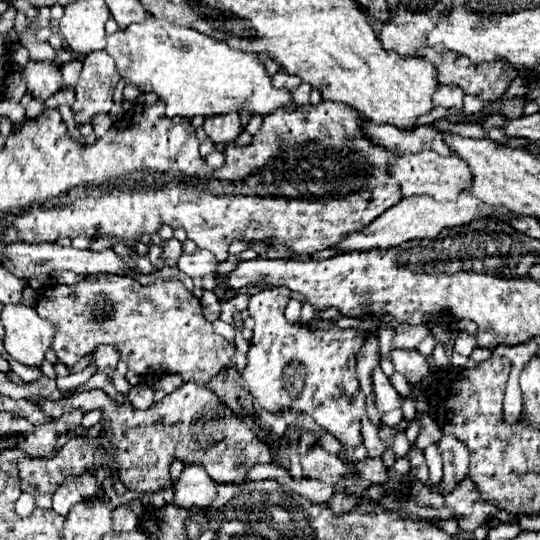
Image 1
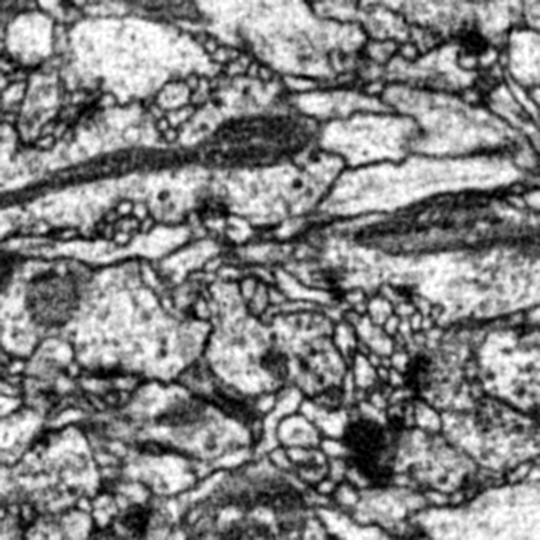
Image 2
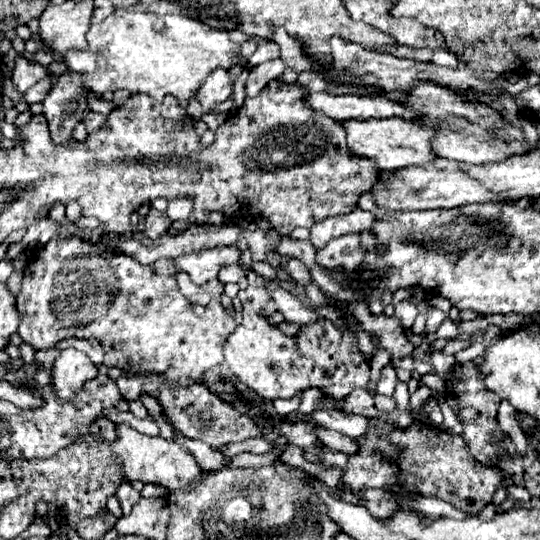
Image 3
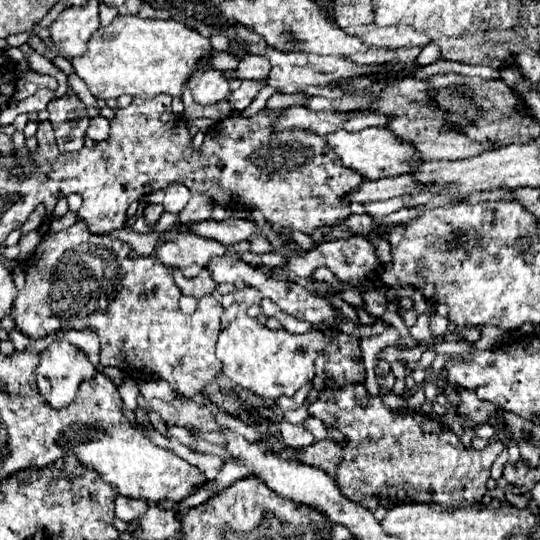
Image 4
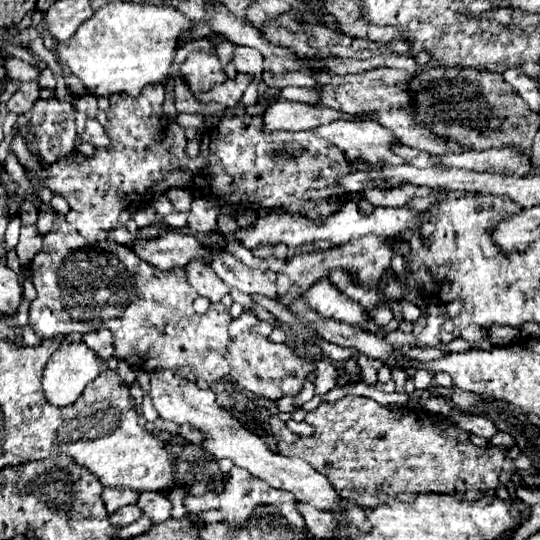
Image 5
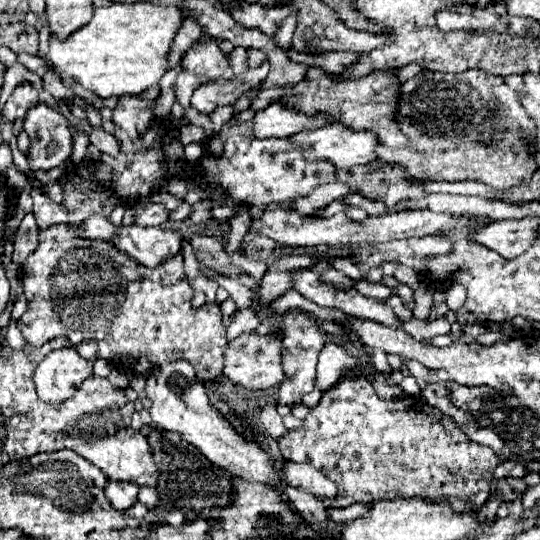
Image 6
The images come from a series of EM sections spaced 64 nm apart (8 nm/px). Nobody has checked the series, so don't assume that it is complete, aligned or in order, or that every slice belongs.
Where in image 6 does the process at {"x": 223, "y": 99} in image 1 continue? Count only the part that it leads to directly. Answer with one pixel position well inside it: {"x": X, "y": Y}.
{"x": 125, "y": 49}

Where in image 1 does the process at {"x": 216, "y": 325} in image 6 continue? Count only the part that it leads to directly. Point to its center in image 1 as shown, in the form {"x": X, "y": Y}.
{"x": 159, "y": 327}

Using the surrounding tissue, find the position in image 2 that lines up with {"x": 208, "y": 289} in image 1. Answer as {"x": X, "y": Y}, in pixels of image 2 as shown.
{"x": 167, "y": 275}

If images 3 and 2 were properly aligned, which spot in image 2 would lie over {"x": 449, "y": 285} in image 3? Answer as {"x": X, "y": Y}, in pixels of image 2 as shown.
{"x": 419, "y": 285}

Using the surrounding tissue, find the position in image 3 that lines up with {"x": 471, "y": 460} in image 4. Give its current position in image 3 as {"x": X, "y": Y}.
{"x": 477, "y": 461}

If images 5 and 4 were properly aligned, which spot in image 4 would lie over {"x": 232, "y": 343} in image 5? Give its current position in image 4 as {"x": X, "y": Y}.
{"x": 222, "y": 339}

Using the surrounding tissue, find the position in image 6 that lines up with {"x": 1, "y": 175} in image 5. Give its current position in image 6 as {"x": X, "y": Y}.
{"x": 2, "y": 176}

